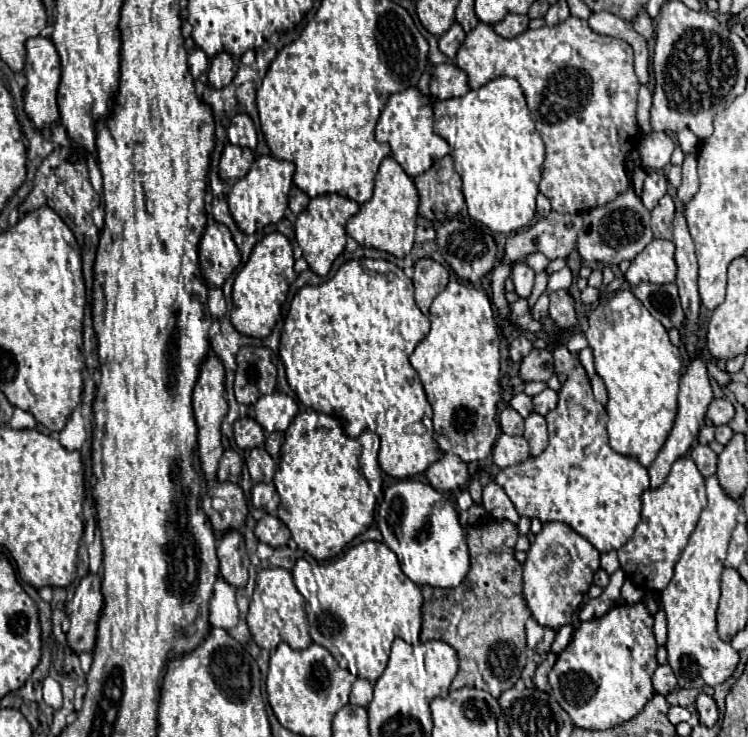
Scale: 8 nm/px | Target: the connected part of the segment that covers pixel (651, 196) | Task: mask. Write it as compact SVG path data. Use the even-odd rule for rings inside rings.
M649 171L647 177L645 177L643 193L641 193L643 205L651 211L665 193L667 193L667 179L665 179L665 175L659 175L657 171Z

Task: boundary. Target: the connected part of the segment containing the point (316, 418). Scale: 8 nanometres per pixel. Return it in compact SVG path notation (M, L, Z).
M307 409L291 421L291 429L285 433L285 443L281 447L279 469L275 473L275 489L281 497L277 517L289 527L293 541L301 551L311 555L317 561L327 561L337 557L357 535L369 529L373 523L373 513L377 499L383 493L383 477L377 461L379 437L371 431L361 433L357 439L349 439L339 421Z

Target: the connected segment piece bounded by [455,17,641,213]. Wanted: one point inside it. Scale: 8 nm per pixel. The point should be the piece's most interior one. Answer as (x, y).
(581, 89)

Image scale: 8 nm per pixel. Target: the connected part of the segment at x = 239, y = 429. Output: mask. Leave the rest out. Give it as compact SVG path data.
M241 417L235 421L235 443L239 449L255 449L263 447L265 433L261 425L251 417Z

